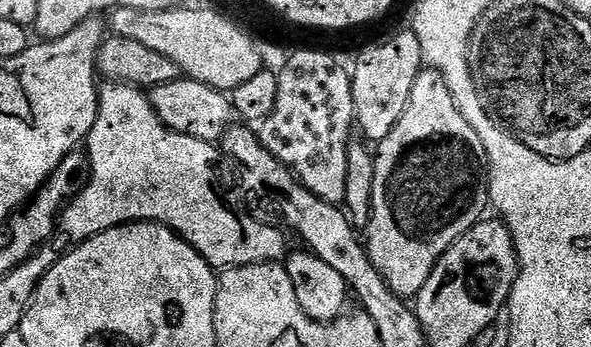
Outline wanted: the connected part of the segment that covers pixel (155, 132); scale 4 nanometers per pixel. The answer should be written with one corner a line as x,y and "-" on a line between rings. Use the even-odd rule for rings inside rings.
106,83
98,94
98,114
90,136
84,142
88,158
88,176
82,190
63,208
56,229
71,246
83,245
88,239
131,221
153,221
167,225
187,241
215,270
235,269
241,265
278,263
287,256
287,234
254,218
243,199
226,182
227,158
217,144
201,141
172,131
156,115
149,96
125,83

